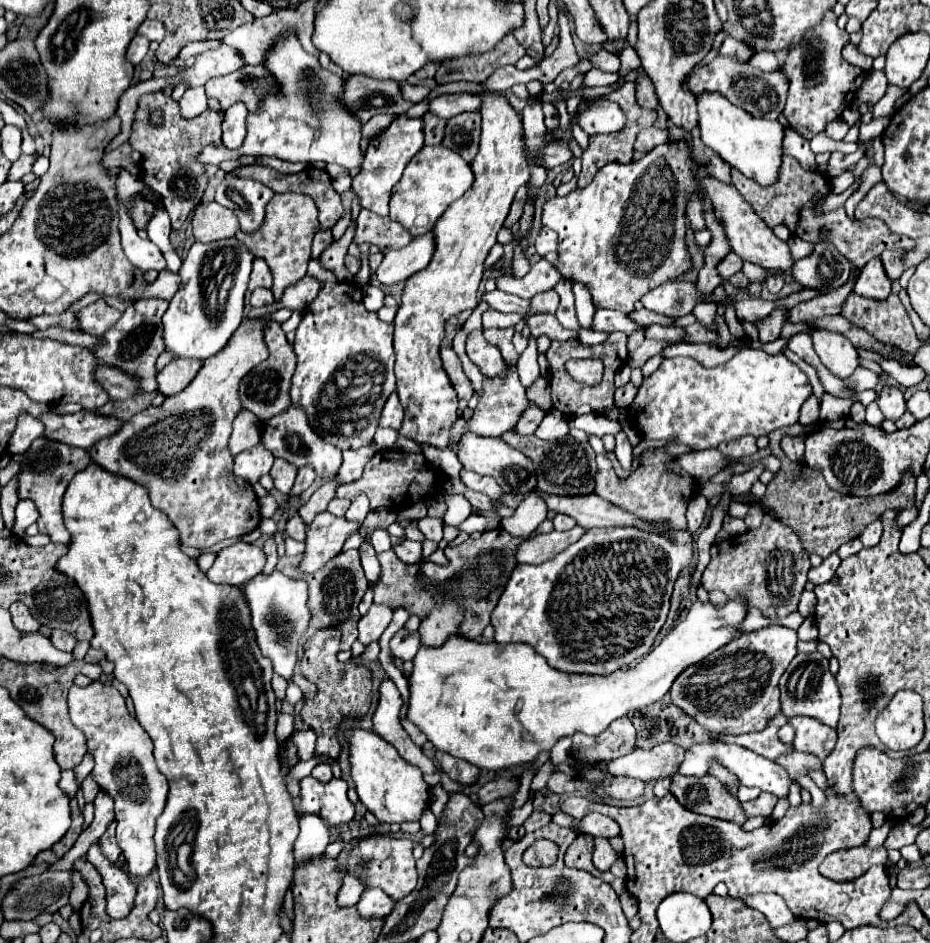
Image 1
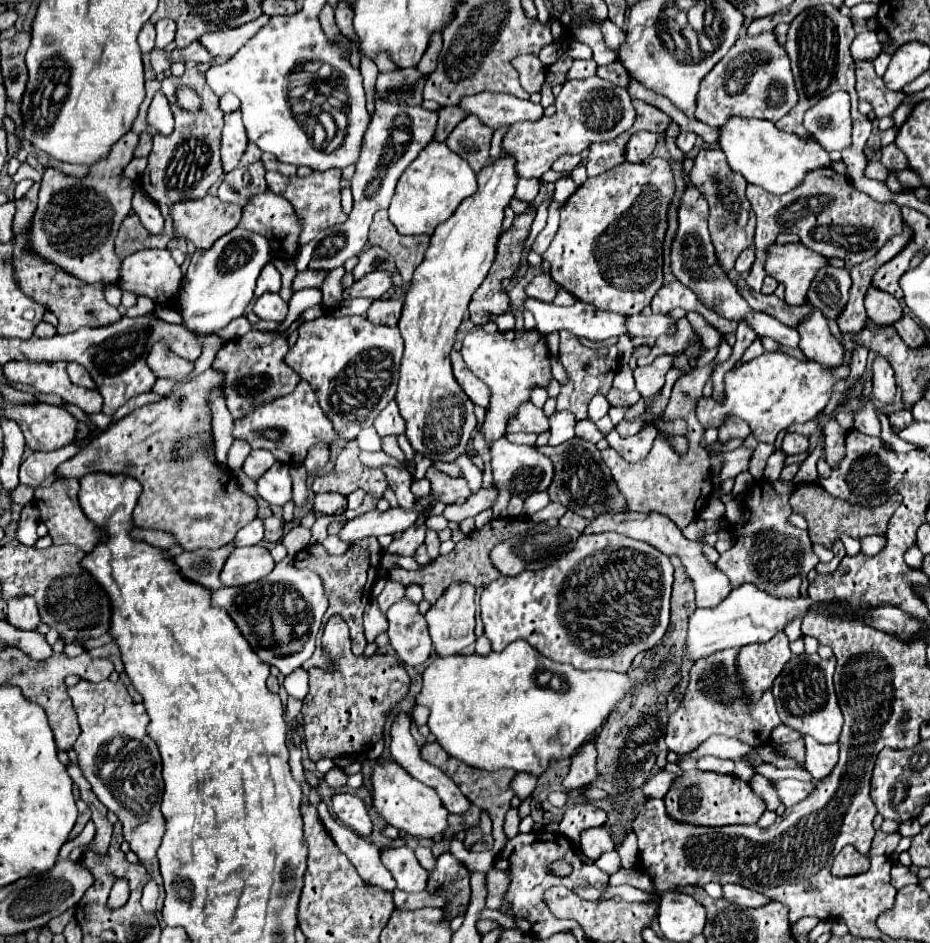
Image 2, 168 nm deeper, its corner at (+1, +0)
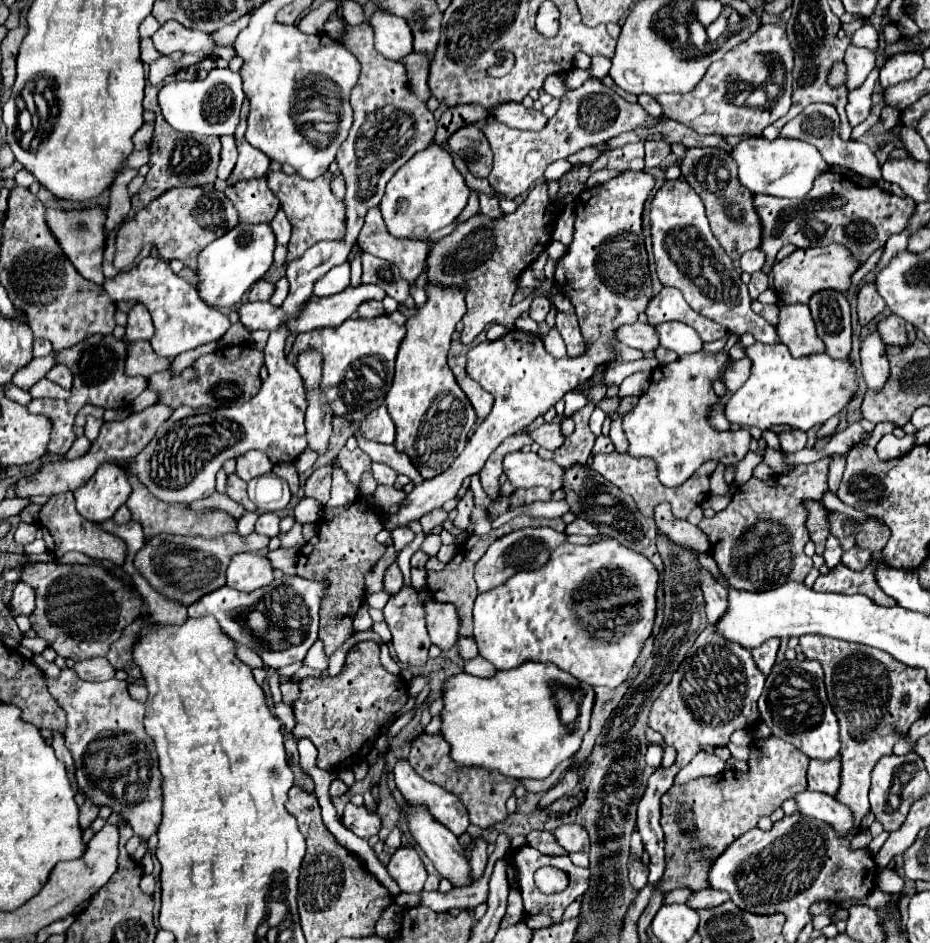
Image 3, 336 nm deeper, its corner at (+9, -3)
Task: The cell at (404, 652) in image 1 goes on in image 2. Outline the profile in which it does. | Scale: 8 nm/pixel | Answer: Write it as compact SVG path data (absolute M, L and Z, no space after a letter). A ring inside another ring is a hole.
M402 597L386 613L390 627L388 637L402 663L416 667L422 665L432 653L432 641L424 615L418 611L418 603Z

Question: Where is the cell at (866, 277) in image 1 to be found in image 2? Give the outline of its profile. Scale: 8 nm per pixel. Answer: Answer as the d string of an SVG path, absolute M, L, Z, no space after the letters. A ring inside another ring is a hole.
M874 287L868 289L864 303L866 303L866 311L868 311L870 321L876 323L878 327L894 325L898 321L898 317L904 315L900 303L892 295L888 295L880 289L874 289Z

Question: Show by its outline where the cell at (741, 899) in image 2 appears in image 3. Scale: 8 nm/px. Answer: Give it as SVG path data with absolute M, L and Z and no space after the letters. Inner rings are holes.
M704 888L700 892L696 892L686 904L690 908L714 908L714 906L720 906L724 902L728 902L728 892L724 890L714 890L714 888Z

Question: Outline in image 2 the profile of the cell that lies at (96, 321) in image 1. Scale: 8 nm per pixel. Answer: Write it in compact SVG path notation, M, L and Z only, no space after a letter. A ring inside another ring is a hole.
M34 183L30 191L24 195L24 199L16 201L16 215L14 215L14 241L16 241L16 283L24 289L24 295L32 297L36 303L44 305L48 311L52 311L58 317L58 333L74 333L80 327L104 327L108 323L118 321L122 315L116 307L112 307L104 299L104 287L106 285L88 285L70 273L64 273L56 269L56 265L48 265L48 261L40 261L40 257L32 257L32 253L24 253L24 241L28 241L28 227L32 223L32 213L36 211L38 201L38 189L40 183Z

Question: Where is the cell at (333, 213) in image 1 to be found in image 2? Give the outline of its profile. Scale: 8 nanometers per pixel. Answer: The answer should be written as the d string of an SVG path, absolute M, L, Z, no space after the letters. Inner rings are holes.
M328 169L324 173L310 173L308 177L286 177L278 171L266 173L268 189L274 191L276 195L286 197L292 203L296 215L302 219L302 223L300 223L302 233L298 237L300 245L306 245L308 241L312 241L316 237L316 233L346 221L348 215L342 211L342 205L340 205L340 179L342 179L340 169Z

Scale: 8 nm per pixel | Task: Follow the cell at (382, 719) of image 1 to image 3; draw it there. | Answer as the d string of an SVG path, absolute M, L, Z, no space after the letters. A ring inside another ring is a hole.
M396 760L394 778L396 778L396 786L400 788L402 796L410 804L426 804L430 814L440 824L446 824L446 828L450 828L456 836L466 832L470 824L468 812L464 804L452 792L446 792L442 786L436 786L424 780L422 776L418 776L418 772L412 770L412 766L406 760Z

